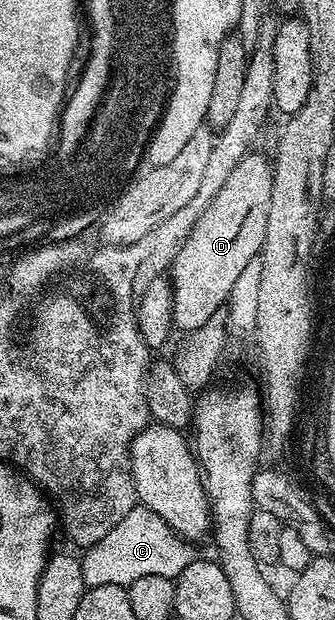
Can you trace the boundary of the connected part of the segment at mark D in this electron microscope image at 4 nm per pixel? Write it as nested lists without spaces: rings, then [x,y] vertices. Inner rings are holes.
[[[258,150],[250,151],[235,166],[231,172],[231,178],[223,182],[223,190],[215,194],[215,198],[203,210],[199,222],[191,230],[191,234],[183,242],[183,246],[177,252],[171,265],[173,272],[173,284],[171,283],[171,324],[174,329],[182,328],[185,334],[204,329],[209,319],[217,311],[226,307],[231,286],[239,279],[239,274],[243,274],[247,262],[256,259],[262,252],[264,238],[267,234],[268,207],[271,206],[274,165],[270,157],[264,156]]]

